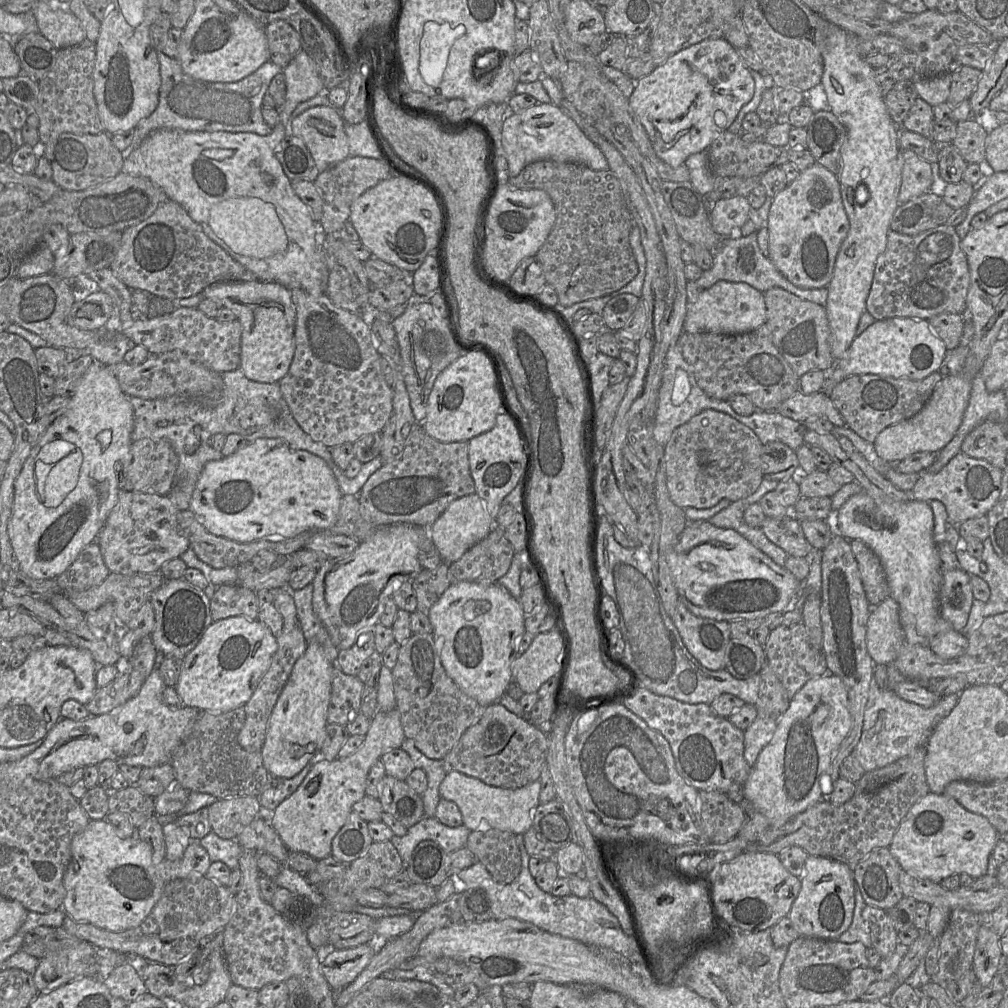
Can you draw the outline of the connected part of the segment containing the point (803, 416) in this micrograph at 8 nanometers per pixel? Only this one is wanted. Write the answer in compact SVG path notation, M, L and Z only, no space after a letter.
M799 389L786 399L776 411L801 423L812 416L821 416L827 418L834 426L846 426L841 413L829 396L822 391L804 394Z

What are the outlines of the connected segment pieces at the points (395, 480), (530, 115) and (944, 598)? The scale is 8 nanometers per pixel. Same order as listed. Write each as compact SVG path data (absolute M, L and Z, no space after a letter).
M413 425L406 439L402 453L391 463L383 464L366 481L358 494L360 512L373 526L384 527L405 523L421 527L431 527L448 505L462 497L475 493L475 485L470 473L468 442L443 443L429 436L421 425Z
M538 103L517 113L508 112L503 122L501 141L510 177L517 176L527 165L540 160L577 163L595 171L609 170L609 163L601 149L553 103Z
M961 568L942 571L941 583L938 590L940 614L959 632L967 624L974 601L970 577Z

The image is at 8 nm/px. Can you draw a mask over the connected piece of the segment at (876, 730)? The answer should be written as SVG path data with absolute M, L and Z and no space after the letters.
M873 685L872 709L864 711L862 742L859 746L863 759L886 761L885 766L911 754L917 747L927 744L936 725L950 714L957 704L960 693L942 696L933 707L925 708L900 698L891 689L880 689Z

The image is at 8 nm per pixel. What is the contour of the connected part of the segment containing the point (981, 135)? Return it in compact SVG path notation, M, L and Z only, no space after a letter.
M974 119L957 123L957 134L952 144L970 164L985 162L987 131Z

